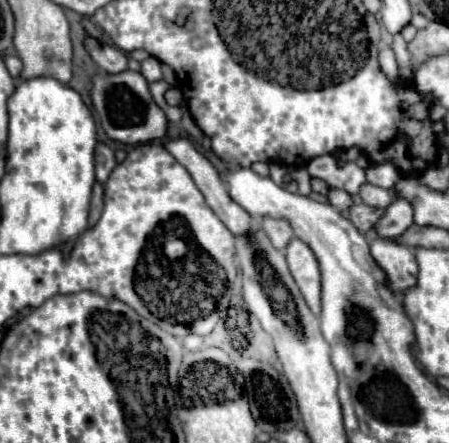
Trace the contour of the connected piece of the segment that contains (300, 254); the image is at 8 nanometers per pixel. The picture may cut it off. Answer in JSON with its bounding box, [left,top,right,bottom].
[286,237,320,315]

